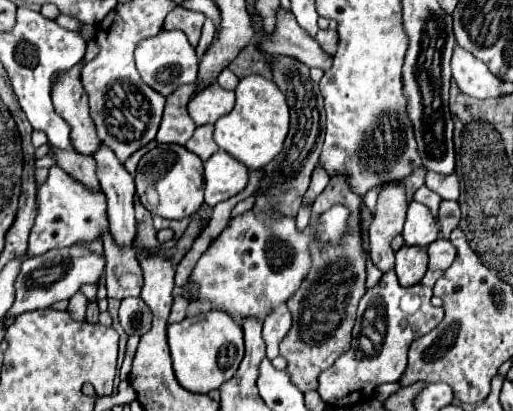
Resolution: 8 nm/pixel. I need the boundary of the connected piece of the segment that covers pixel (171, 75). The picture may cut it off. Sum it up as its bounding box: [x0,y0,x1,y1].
[135,30,199,96]

